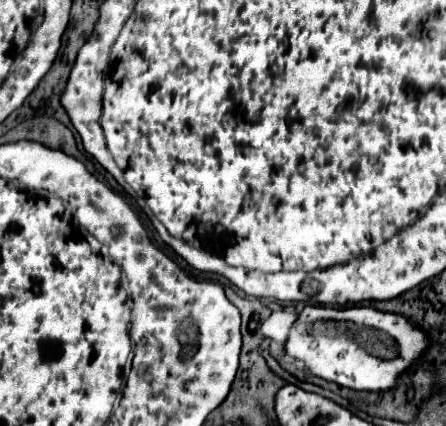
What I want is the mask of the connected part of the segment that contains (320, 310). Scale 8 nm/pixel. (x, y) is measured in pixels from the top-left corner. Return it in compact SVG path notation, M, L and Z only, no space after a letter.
M305 306L293 322L285 354L301 362L305 370L323 380L353 390L391 390L399 374L403 374L429 346L427 334L411 324L405 316L379 312L375 308L331 308Z

